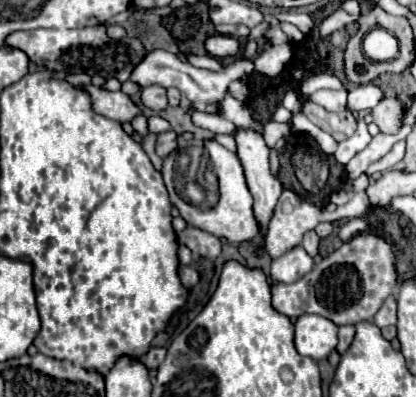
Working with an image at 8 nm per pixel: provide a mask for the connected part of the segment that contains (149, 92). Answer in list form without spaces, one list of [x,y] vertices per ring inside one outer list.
[[[147,85],[141,89],[141,101],[145,107],[153,111],[161,111],[167,107],[167,91],[159,85]]]

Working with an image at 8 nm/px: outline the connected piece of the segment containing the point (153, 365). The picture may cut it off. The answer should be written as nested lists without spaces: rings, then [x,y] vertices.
[[[151,347],[151,349],[143,355],[143,363],[145,363],[149,369],[157,369],[163,359],[165,359],[165,347]]]

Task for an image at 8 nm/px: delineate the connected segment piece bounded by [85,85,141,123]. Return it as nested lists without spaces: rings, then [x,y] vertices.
[[[89,85],[85,89],[91,93],[95,111],[107,119],[113,119],[117,123],[131,123],[137,115],[141,115],[141,109],[123,91],[111,93],[95,85]]]

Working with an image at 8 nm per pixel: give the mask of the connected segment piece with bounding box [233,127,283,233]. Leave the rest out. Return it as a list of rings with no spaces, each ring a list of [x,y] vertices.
[[[237,127],[233,137],[237,141],[237,157],[243,165],[249,191],[253,193],[253,199],[255,199],[255,205],[253,205],[255,217],[259,221],[261,231],[265,233],[283,185],[271,173],[269,147],[265,145],[265,139],[259,131]]]

